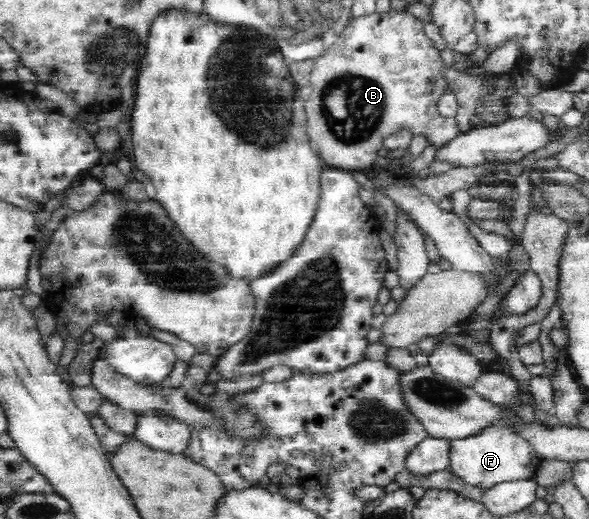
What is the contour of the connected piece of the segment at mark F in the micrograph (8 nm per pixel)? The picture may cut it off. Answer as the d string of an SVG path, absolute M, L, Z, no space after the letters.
M488 427L483 432L450 443L450 469L468 485L488 489L502 481L534 478L541 459L530 445L503 427Z

